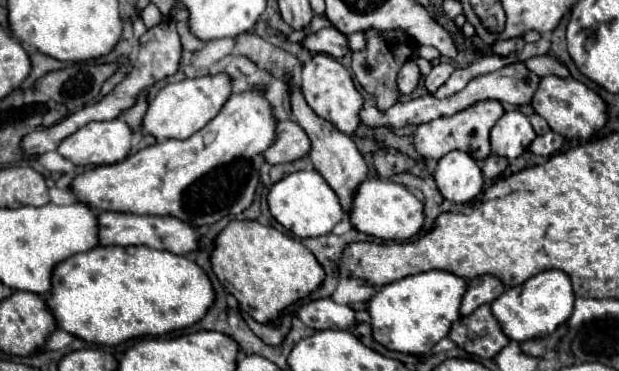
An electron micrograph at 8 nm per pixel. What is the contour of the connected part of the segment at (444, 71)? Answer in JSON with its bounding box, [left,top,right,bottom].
[424,63,454,93]

